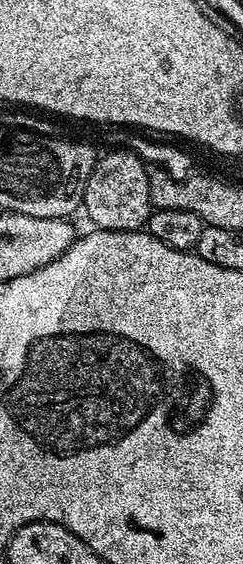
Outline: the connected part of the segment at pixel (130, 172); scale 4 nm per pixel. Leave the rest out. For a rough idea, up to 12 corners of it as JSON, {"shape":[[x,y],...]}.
{"shape":[[102,155],[82,209],[100,230],[143,230],[153,209],[148,163]]}

